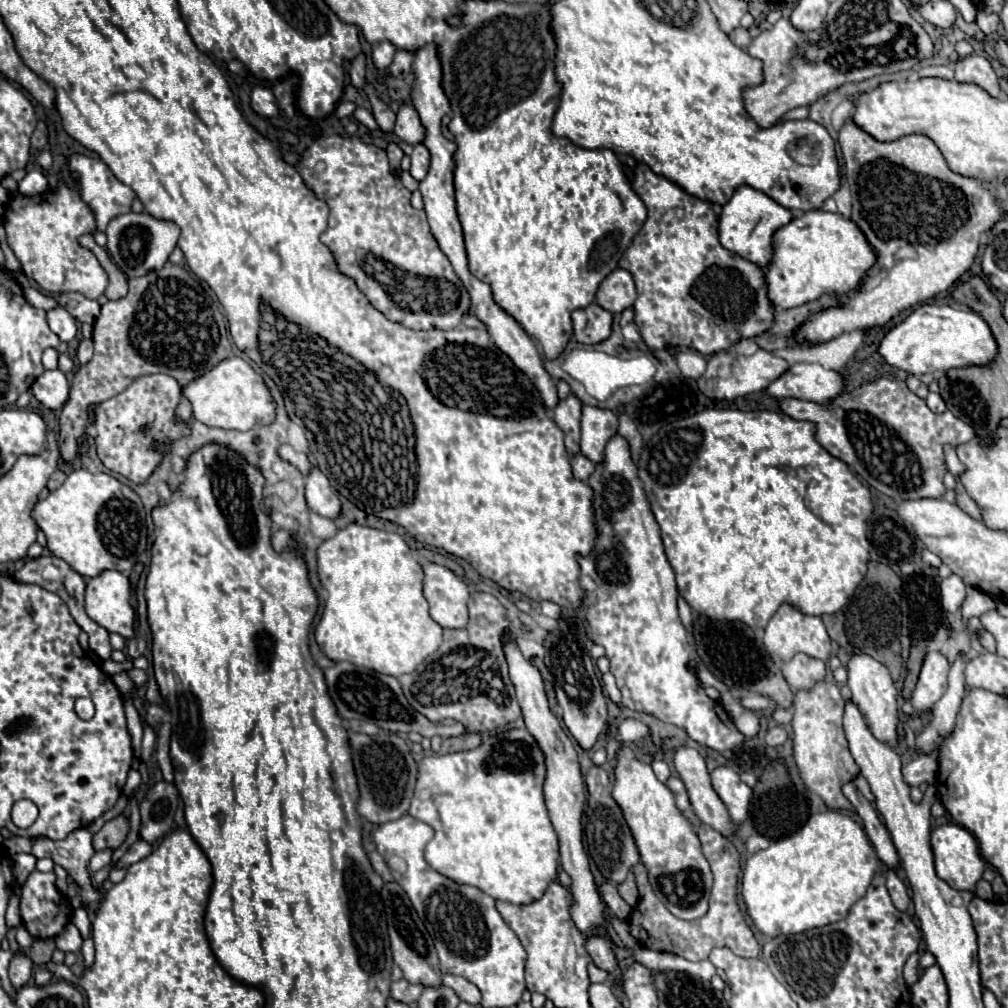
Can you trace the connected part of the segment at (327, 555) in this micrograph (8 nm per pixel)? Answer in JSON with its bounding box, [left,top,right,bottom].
[316,524,442,676]

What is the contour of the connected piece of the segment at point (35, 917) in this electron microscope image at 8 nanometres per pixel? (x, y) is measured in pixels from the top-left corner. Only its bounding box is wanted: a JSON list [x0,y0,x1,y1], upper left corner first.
[20,872,72,938]

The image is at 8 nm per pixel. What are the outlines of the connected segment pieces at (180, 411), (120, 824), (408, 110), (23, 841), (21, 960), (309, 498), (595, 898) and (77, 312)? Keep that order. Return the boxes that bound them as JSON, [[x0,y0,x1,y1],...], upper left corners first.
[[176,396,192,422],[94,814,130,850],[394,104,424,144],[4,836,32,854],[10,952,32,988],[306,468,342,520],[504,630,622,982],[56,292,100,324]]

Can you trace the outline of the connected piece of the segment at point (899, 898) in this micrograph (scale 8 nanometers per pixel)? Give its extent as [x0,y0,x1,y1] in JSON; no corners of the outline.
[886,872,910,912]

